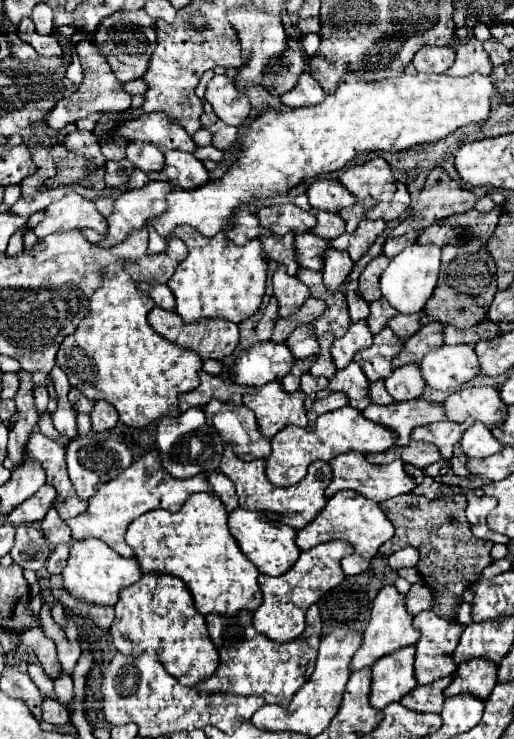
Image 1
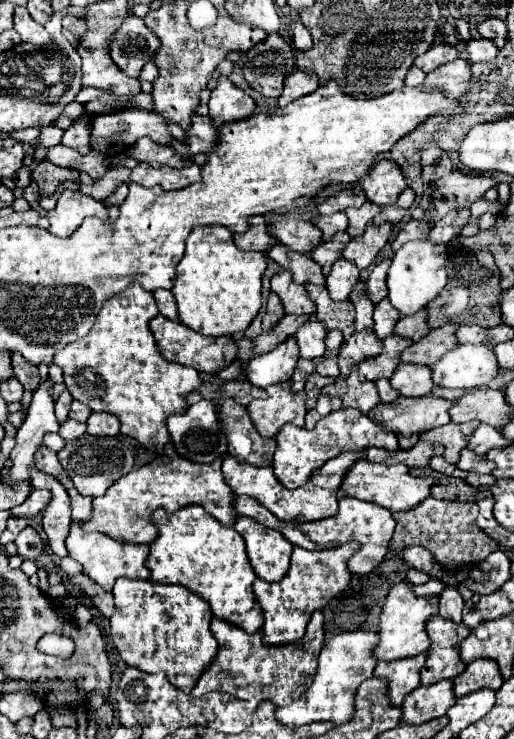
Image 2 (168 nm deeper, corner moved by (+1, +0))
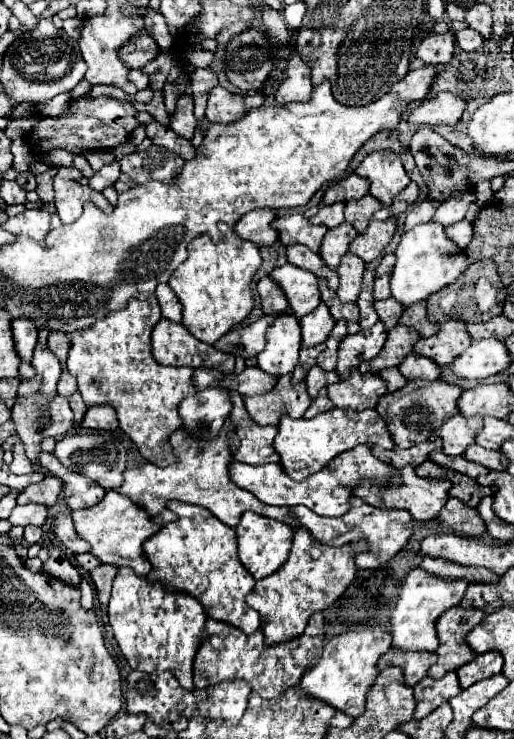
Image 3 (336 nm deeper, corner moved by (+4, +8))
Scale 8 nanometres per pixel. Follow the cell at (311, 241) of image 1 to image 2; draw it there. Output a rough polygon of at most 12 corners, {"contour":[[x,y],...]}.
{"contour":[[336,233],[320,243],[310,257],[328,275],[350,241],[348,233]]}

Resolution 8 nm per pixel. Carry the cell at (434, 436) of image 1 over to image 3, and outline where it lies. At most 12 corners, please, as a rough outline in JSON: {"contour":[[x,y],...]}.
{"contour":[[455,415],[439,427],[443,451],[463,455],[481,429],[481,415]]}

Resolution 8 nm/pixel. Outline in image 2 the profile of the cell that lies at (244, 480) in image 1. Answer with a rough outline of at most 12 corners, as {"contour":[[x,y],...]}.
{"contour":[[344,453],[298,489],[284,489],[272,467],[224,457],[236,495],[258,499],[282,521],[338,513],[336,489],[364,453]]}

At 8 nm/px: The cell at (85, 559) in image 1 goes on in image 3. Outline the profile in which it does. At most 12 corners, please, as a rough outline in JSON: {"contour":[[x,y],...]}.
{"contour":[[107,491],[71,511],[75,531],[107,565],[147,575],[143,543],[161,529]]}

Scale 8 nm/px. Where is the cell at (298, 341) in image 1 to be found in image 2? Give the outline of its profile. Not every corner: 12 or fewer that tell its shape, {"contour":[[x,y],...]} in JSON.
{"contour":[[312,315],[296,333],[300,357],[320,359],[328,331]]}

